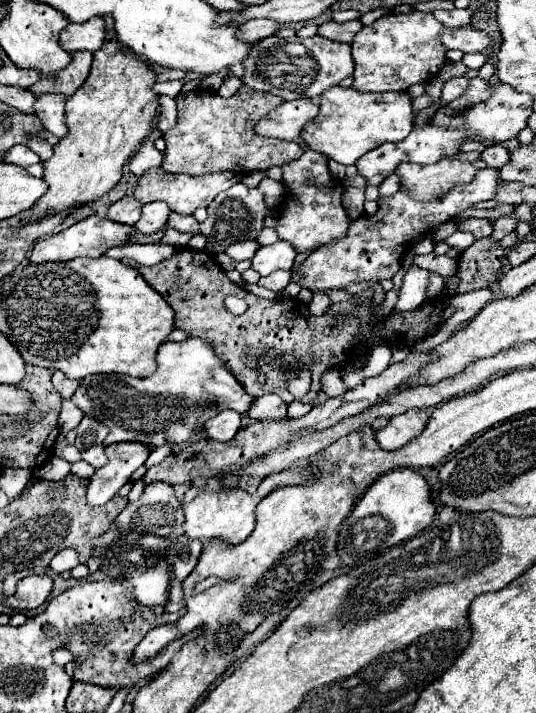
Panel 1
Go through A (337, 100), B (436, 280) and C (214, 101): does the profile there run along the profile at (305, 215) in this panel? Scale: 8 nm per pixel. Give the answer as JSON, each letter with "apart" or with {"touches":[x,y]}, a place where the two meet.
{"A":{"touches":[318,151]},"B":"apart","C":{"touches":[295,158]}}

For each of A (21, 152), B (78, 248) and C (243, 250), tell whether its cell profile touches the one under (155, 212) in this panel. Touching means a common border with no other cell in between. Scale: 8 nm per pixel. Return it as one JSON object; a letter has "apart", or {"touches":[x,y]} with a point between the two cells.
{"A":"apart","B":{"touches":[143,234]},"C":"apart"}

